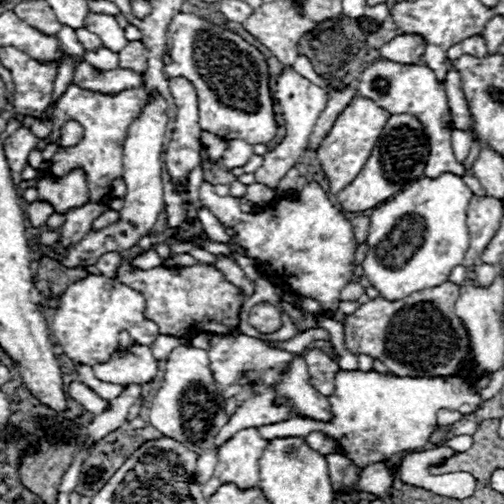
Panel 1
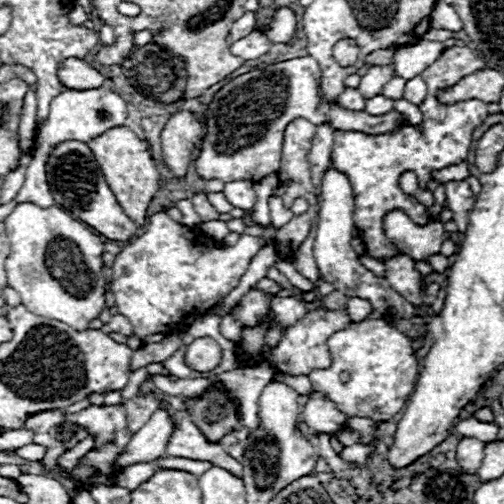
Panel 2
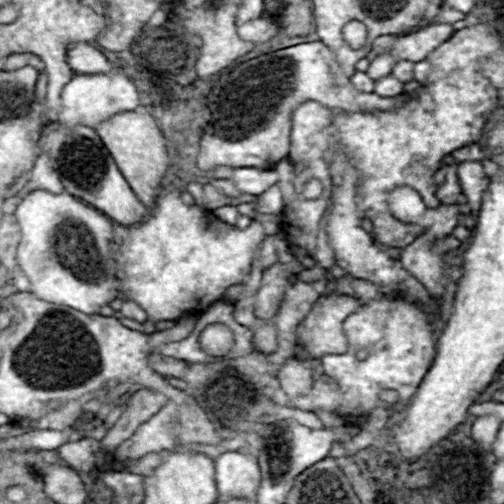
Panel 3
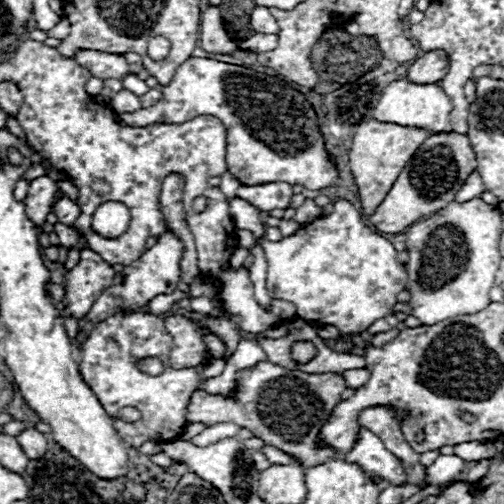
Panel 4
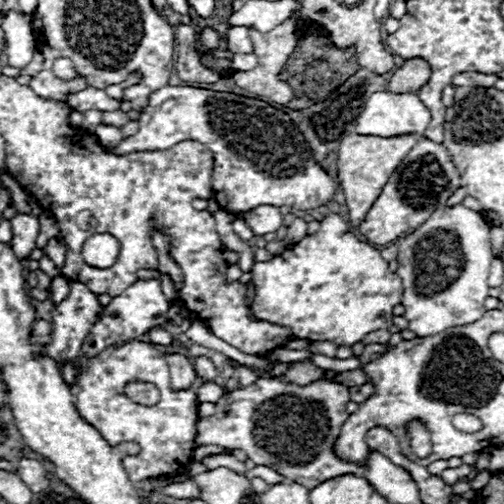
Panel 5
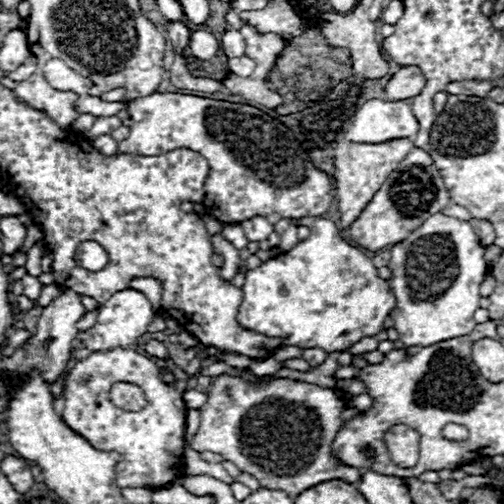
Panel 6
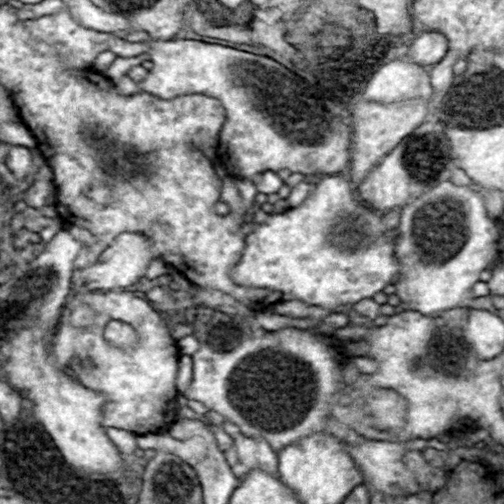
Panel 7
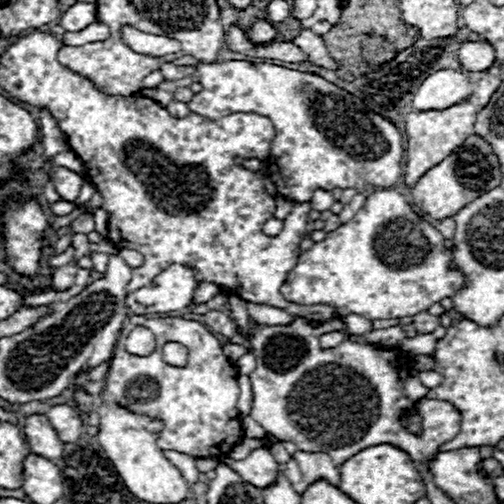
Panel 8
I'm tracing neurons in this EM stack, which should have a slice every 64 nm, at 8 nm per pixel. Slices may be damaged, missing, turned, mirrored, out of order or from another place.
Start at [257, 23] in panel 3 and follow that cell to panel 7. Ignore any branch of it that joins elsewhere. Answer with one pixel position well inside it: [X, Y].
[270, 15]

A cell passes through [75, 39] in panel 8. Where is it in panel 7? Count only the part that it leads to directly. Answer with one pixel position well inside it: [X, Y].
[50, 6]

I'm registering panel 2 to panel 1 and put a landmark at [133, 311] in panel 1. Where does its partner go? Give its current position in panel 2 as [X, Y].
[336, 356]

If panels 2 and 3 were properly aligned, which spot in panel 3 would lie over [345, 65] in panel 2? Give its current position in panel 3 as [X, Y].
[355, 49]

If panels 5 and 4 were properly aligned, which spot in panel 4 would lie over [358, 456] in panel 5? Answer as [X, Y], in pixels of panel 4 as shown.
[356, 439]

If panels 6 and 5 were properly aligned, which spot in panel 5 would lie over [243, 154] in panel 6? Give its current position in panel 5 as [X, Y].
[252, 146]

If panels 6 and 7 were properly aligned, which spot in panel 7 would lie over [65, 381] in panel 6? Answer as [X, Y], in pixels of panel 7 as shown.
[62, 317]

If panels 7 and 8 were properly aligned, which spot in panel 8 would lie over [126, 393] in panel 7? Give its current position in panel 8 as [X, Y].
[185, 416]

